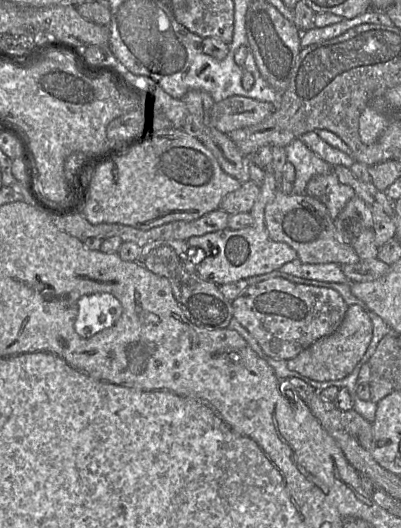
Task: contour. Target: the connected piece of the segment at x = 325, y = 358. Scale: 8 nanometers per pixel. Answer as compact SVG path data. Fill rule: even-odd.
M348 305L345 316L332 334L322 337L286 361L287 368L312 380L323 382L348 376L361 360L372 338L372 323L359 305Z

